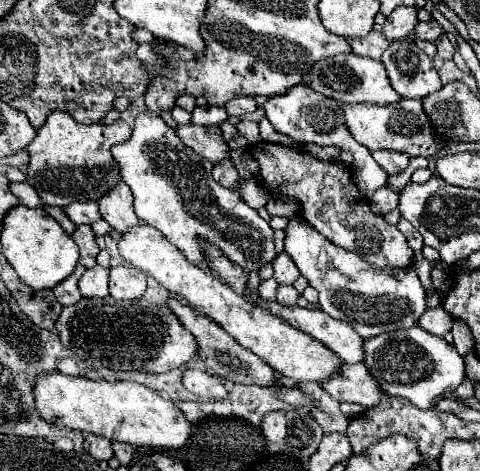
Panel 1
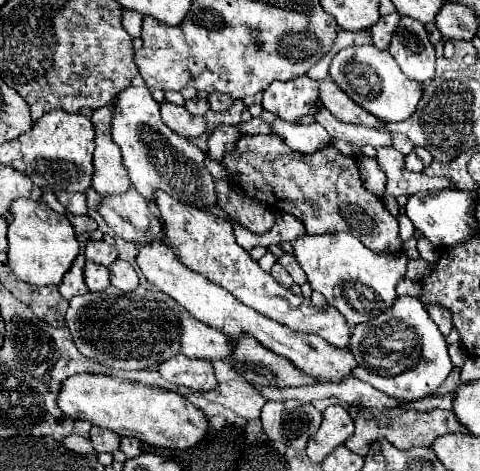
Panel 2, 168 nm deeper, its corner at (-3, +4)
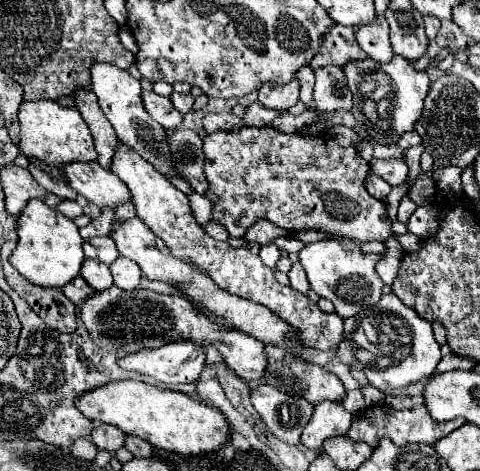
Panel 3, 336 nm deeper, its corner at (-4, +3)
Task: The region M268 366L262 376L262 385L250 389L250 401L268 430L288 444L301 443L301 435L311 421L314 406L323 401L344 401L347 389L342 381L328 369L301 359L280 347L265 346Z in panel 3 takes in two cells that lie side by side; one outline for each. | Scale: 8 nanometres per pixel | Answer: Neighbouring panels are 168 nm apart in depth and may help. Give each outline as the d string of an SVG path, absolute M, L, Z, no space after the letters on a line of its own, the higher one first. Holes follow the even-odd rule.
M268 345L265 346L266 354L268 354L268 366L262 376L262 381L266 384L273 385L279 391L283 391L293 397L303 397L313 406L323 401L344 401L347 389L342 381L328 369L324 369L315 363L301 359L296 354L283 351L280 347Z
M273 385L250 389L250 401L268 430L288 444L301 443L301 435L311 421L314 406L303 397L293 397Z

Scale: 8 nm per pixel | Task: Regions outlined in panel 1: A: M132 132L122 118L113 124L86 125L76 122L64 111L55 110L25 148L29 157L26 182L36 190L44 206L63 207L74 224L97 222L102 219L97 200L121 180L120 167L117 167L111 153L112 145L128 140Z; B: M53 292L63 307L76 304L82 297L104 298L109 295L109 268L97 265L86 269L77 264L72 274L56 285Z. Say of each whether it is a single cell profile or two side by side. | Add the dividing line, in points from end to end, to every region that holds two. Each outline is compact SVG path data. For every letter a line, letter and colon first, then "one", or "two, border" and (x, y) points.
A: two, border (96, 202), (92, 200), (75, 200), (63, 207)
B: two, border (86, 269), (77, 282), (77, 287), (82, 296)

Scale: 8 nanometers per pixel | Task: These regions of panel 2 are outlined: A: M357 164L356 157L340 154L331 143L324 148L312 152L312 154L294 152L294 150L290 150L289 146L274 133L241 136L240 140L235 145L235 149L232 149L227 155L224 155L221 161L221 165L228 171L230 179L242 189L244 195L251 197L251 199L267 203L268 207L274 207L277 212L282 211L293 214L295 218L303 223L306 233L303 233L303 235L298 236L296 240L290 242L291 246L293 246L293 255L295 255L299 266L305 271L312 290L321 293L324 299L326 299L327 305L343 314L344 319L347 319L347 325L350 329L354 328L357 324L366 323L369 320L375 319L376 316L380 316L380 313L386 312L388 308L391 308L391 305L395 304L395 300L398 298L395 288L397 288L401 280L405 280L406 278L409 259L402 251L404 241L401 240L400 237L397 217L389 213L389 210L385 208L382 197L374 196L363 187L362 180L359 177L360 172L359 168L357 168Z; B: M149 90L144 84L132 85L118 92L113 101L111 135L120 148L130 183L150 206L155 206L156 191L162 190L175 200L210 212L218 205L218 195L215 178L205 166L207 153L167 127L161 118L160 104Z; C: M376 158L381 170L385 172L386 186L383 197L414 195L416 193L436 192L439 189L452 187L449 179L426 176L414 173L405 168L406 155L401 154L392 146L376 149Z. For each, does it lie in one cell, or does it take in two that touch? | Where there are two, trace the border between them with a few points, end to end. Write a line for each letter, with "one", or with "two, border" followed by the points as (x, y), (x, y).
A: two, border (306, 233), (320, 234), (334, 231), (349, 231), (373, 251), (392, 253), (401, 251)
B: one
C: one

